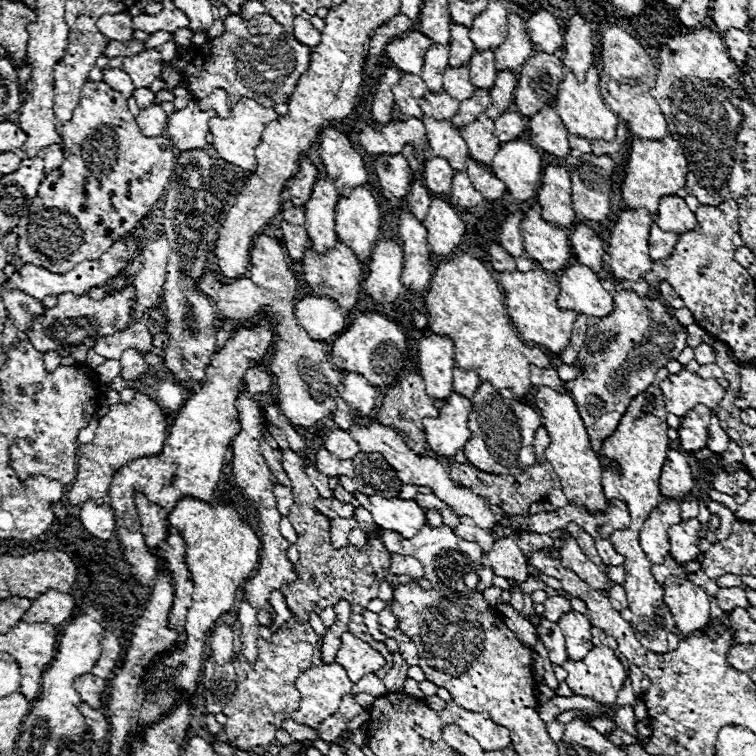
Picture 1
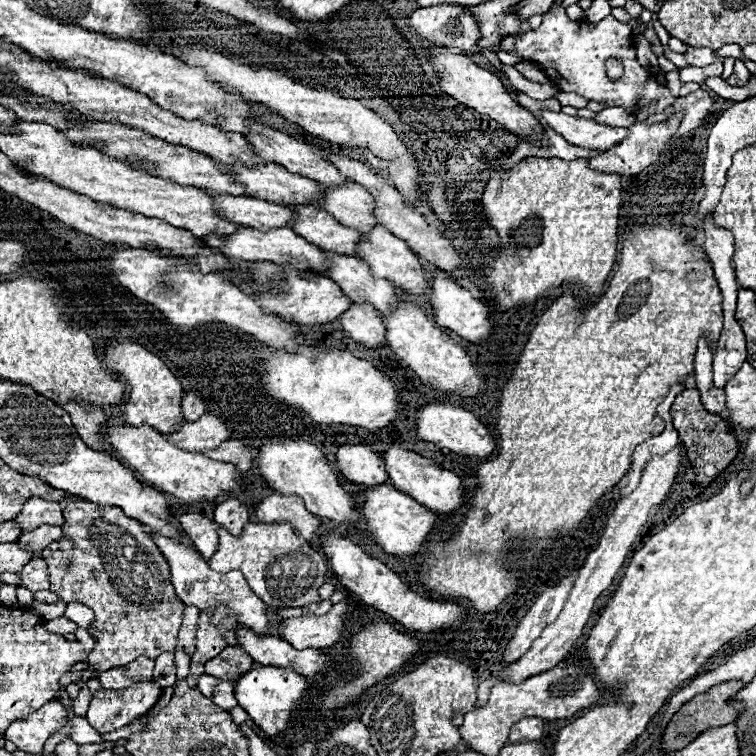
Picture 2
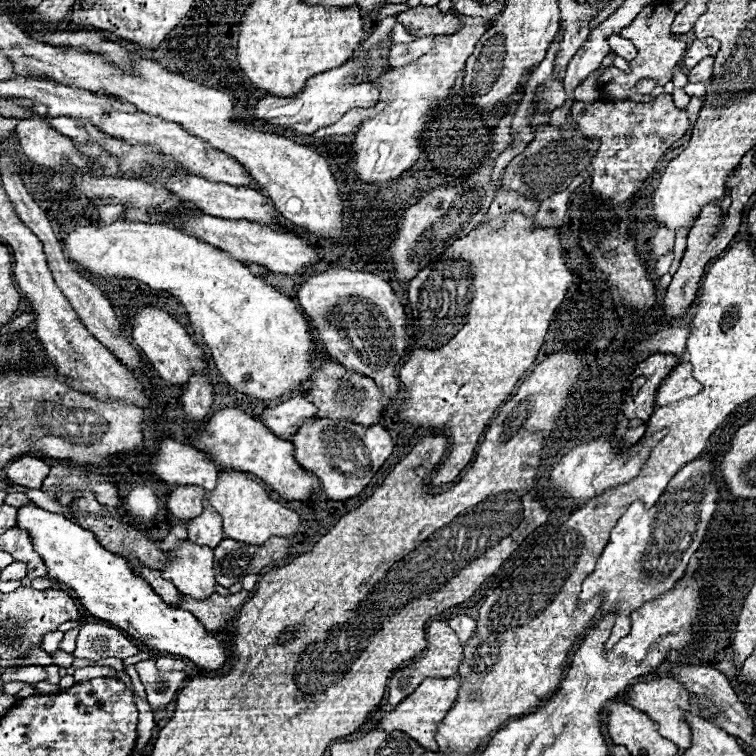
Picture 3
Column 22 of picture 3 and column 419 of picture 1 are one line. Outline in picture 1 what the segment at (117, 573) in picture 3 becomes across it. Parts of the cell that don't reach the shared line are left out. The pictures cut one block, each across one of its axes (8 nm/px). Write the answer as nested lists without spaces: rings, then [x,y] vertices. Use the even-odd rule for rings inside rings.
[[[354,494],[360,506],[364,506],[372,516],[374,522],[384,528],[384,530],[394,530],[406,538],[414,538],[418,530],[426,524],[426,514],[424,510],[414,502],[414,500],[402,500],[402,498],[382,498],[382,496],[366,496],[366,494]]]

